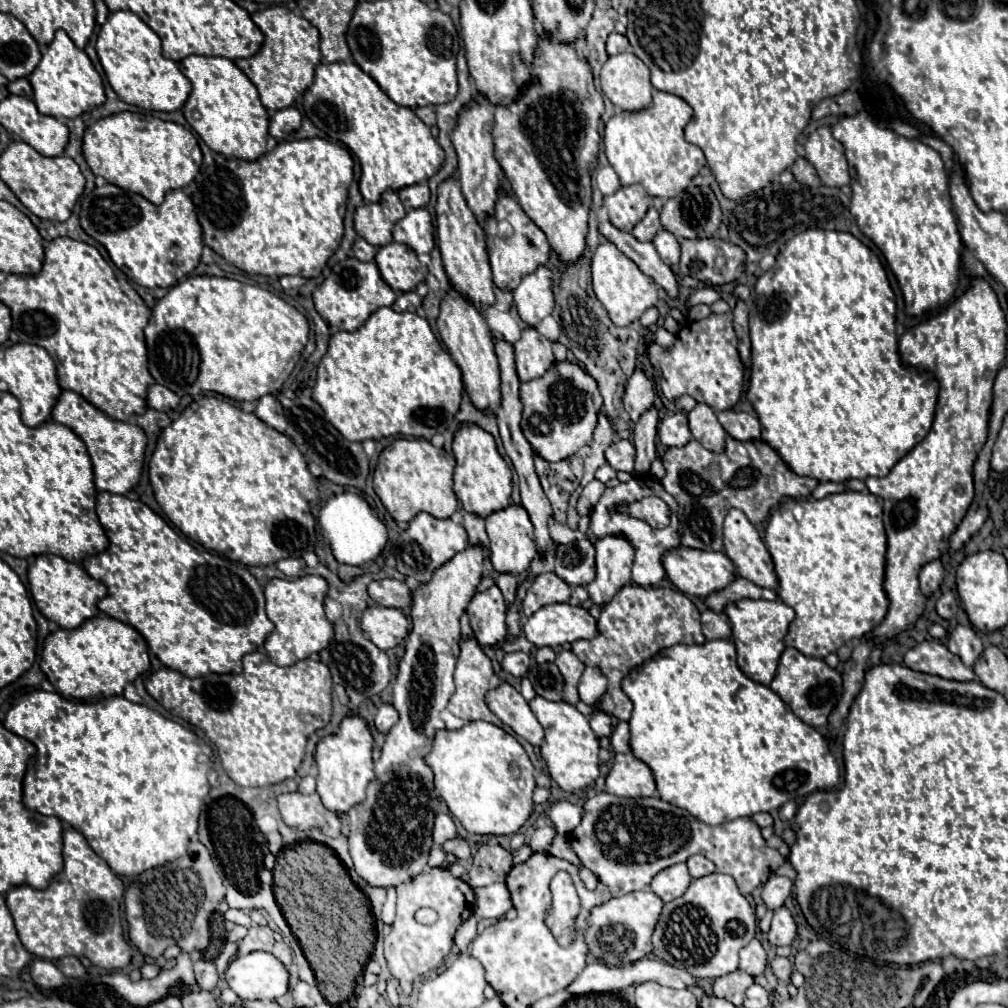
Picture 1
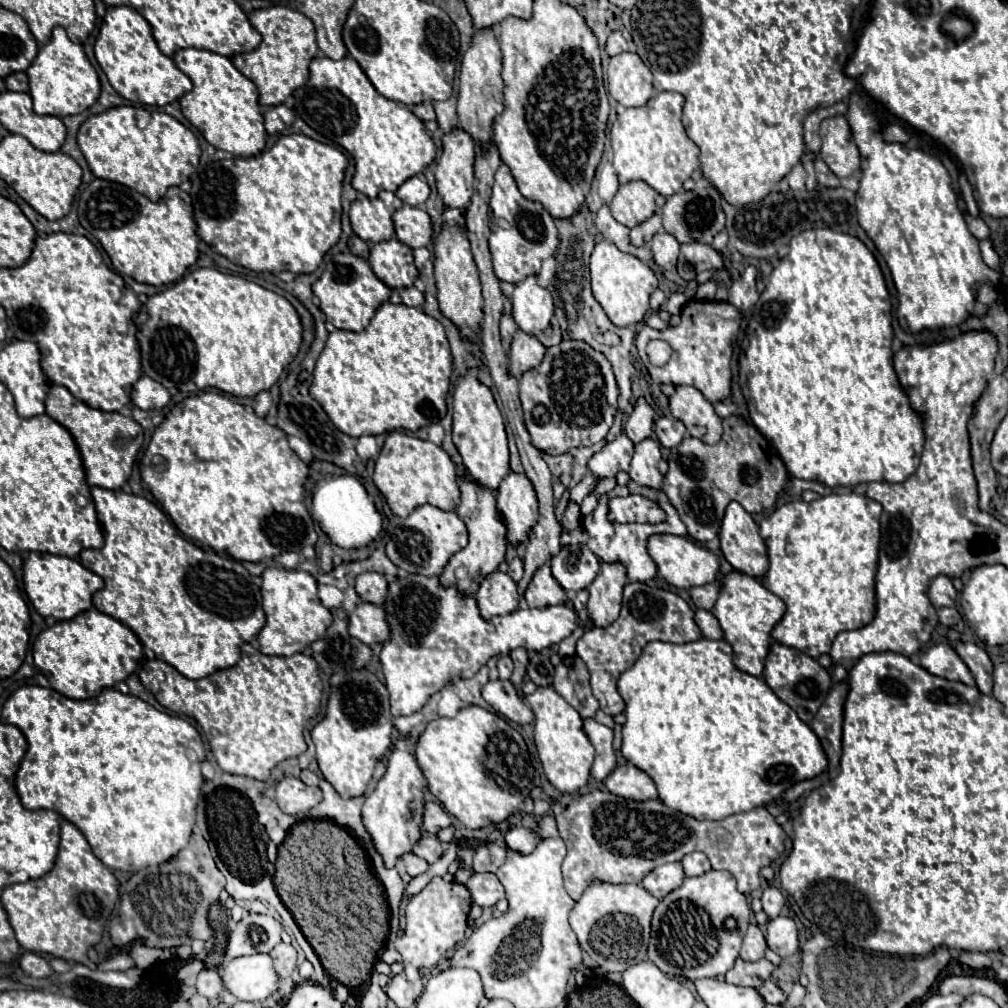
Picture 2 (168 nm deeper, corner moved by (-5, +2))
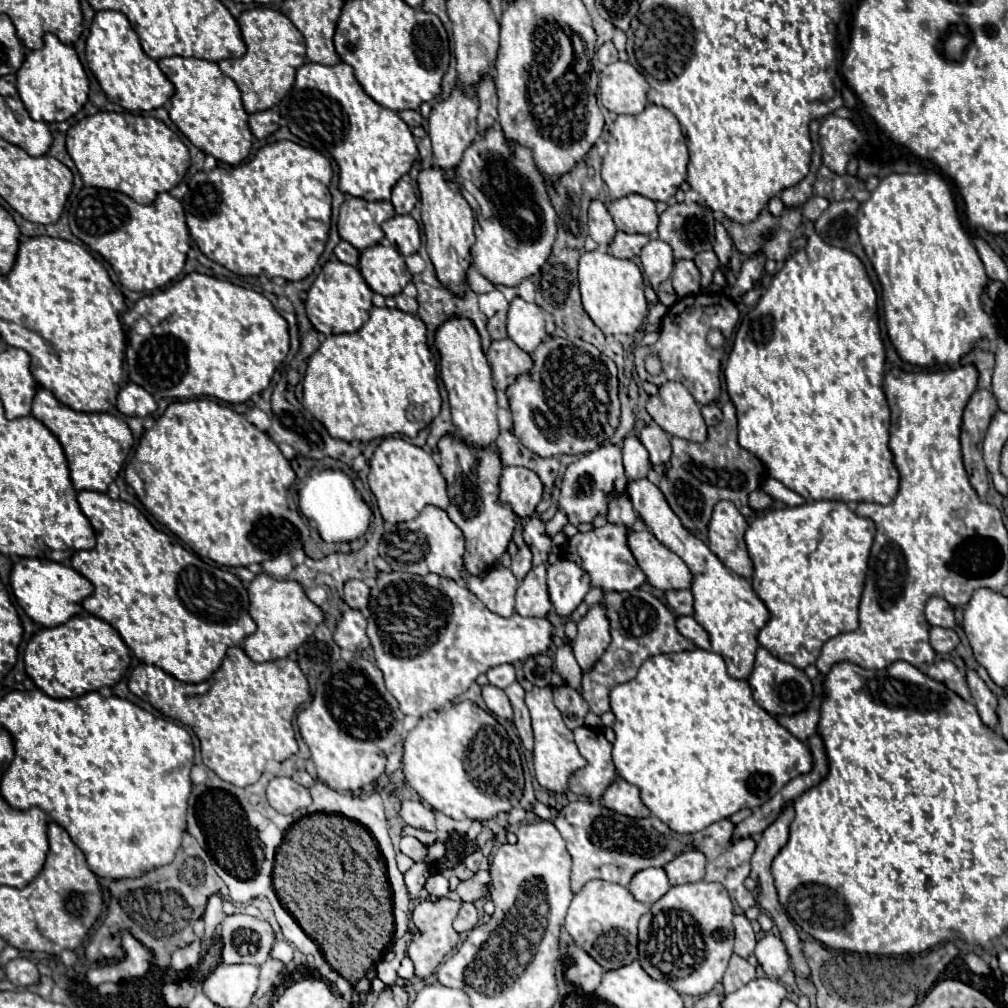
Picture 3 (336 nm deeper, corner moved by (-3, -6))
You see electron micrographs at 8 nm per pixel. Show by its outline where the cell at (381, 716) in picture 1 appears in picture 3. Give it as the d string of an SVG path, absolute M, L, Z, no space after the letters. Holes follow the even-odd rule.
M379 571L369 597L367 621L367 637L371 639L375 663L383 671L385 685L399 701L401 711L411 717L423 717L429 711L443 709L449 701L463 695L481 673L487 673L487 669L495 665L517 663L531 655L545 653L553 635L553 625L547 619L521 617L519 613L511 617L495 615L467 587L435 573L411 575Z

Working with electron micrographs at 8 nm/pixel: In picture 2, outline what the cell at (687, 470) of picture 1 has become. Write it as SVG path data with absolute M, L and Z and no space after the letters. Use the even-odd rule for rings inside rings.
M737 417L723 419L723 437L715 445L707 445L695 437L685 437L683 443L679 443L677 447L671 449L669 471L663 477L663 491L675 505L681 521L687 525L689 537L699 543L711 543L717 539L725 509L731 501L741 503L745 507L745 511L749 511L749 513L761 513L779 501L779 497L787 485L789 485L789 473L787 473L779 453L775 451L775 447L753 425L745 425Z

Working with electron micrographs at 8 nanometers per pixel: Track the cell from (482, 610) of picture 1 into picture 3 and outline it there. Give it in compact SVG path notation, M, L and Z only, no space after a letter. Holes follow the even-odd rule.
M499 561L493 563L483 575L467 575L465 585L493 613L501 617L509 617L515 613L515 591L517 591L519 581Z

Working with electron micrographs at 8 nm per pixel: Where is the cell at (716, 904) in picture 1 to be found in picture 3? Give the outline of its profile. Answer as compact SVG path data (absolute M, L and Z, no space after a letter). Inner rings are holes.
M685 883L671 887L659 901L651 905L651 909L639 921L639 963L653 979L671 983L679 995L701 997L707 995L721 979L727 969L729 957L733 955L733 903L729 899L727 889L721 883Z

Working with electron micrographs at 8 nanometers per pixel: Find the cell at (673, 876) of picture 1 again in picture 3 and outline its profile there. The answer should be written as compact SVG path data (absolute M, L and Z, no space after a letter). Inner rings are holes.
M655 867L637 871L629 883L629 891L633 893L633 897L645 905L653 905L669 889L671 889L671 885L669 885L667 873L663 869L655 869Z

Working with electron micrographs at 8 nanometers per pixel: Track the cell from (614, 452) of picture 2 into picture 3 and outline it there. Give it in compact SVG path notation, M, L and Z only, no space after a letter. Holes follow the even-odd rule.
M601 445L597 451L581 455L575 463L567 465L561 481L561 495L559 495L559 509L567 515L571 525L593 523L597 515L607 513L607 505L619 493L625 493L627 477L621 463L621 449L617 445Z

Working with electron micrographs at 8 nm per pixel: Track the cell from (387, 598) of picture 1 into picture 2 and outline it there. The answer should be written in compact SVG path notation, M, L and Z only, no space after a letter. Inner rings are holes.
M363 573L363 575L357 577L355 589L357 589L357 593L359 593L359 597L363 601L369 601L369 603L375 603L375 605L383 605L387 589L389 589L389 583L381 573Z

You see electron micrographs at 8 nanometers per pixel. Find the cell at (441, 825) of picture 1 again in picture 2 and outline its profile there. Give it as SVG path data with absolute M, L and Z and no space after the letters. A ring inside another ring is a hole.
M425 803L425 819L423 819L423 827L427 829L427 833L437 835L441 829L451 827L451 817L449 813L439 805L439 803Z

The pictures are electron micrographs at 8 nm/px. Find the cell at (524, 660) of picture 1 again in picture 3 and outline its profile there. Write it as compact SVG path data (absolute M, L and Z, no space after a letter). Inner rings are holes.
M497 665L497 667L491 667L487 671L487 679L491 685L499 687L499 689L505 689L507 685L511 685L515 681L515 669L513 665Z

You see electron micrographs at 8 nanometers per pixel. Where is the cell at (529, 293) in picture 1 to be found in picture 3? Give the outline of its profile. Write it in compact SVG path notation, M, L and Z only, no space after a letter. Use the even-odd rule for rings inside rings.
M515 297L507 311L507 333L519 349L533 353L547 337L541 309L535 303L527 303L521 297Z

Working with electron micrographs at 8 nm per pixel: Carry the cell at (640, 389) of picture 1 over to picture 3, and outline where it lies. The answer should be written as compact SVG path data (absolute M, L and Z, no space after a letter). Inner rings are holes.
M633 435L627 437L623 443L623 467L625 467L625 475L629 481L647 477L647 471L651 469L647 449Z

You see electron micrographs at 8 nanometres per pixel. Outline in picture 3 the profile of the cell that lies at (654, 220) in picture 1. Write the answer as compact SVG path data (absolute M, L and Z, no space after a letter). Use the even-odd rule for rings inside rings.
M617 231L611 243L607 245L607 253L617 259L633 259L641 253L643 245L649 241L647 235L629 235L623 231Z

